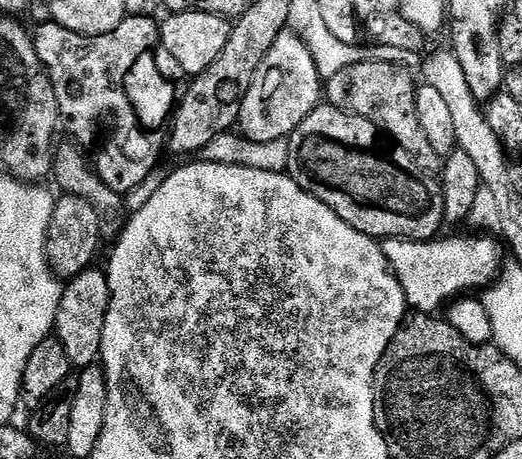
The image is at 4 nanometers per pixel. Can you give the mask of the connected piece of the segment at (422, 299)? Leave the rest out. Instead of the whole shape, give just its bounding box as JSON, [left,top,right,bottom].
[380,234,503,313]

